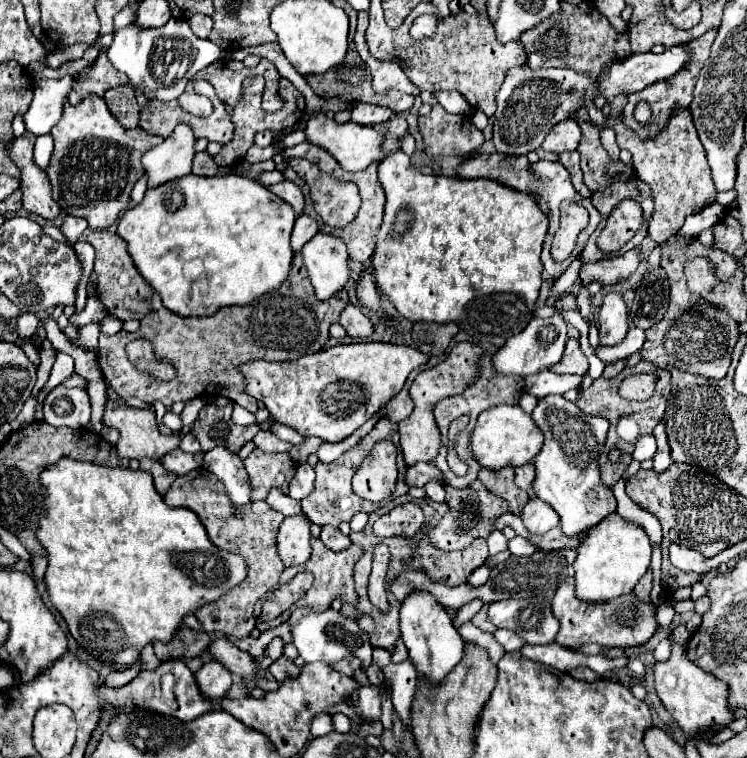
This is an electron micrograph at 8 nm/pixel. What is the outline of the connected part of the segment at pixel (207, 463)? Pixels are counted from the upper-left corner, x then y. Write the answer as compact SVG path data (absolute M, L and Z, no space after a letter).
M217 446L209 452L205 452L203 466L209 472L213 472L215 476L219 476L219 480L223 480L227 494L235 506L243 506L243 504L251 502L249 500L251 486L247 484L247 474L245 474L243 462L237 454L231 454L227 448Z

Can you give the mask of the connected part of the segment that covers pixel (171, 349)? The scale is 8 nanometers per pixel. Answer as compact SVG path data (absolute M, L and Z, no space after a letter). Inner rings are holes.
M297 254L293 258L293 270L289 278L277 290L263 294L253 304L243 308L221 308L215 312L215 316L209 318L183 318L175 316L167 308L149 312L143 316L141 328L137 332L121 330L115 336L101 334L97 360L105 374L105 380L123 400L135 396L147 404L163 402L165 406L171 406L177 400L187 402L197 396L225 396L233 404L239 404L249 412L257 412L257 400L245 392L243 376L239 374L237 364L247 360L287 362L323 350L329 340L329 326L339 322L339 314L347 302L347 290L337 292L325 302L317 300L303 258ZM139 336L153 342L155 356L171 362L177 368L175 380L159 384L145 372L139 372L127 360L125 344Z

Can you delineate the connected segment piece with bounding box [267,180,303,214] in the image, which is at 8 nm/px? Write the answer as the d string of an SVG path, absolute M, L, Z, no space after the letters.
M283 180L283 182L271 184L271 186L267 186L267 188L269 188L273 194L277 194L279 198L283 198L285 202L289 202L297 214L303 212L303 194L301 194L301 188L299 188L299 186L295 186L295 184L289 182L289 180Z

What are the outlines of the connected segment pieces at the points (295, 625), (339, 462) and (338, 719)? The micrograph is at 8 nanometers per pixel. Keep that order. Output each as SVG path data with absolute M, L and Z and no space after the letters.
M293 610L289 618L291 630L293 630L293 644L299 650L299 656L305 662L337 662L343 660L345 656L357 656L361 660L361 668L365 670L371 664L371 652L373 646L367 638L367 634L357 626L355 620L341 616L341 612L327 610L327 612L307 612L307 610Z
M355 444L351 450L347 450L335 462L329 462L329 464L317 462L317 466L315 466L315 474L317 474L317 478L315 478L315 490L307 498L301 500L303 514L311 522L315 522L319 526L329 524L329 526L337 528L341 522L349 522L357 512L367 512L369 514L369 512L375 512L377 508L381 508L385 504L385 502L367 502L367 500L363 500L361 496L357 496L351 490L351 478L353 478L355 470L359 468L361 460L365 458L365 452L367 452L365 444Z
M336 713L332 716L335 731L339 733L349 733L351 728L350 719L343 713Z

